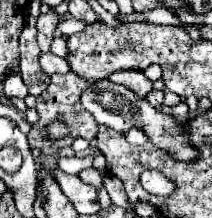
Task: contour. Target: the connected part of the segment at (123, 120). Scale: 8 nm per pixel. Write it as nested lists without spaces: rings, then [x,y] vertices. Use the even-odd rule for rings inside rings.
[[[96,80],[96,82],[90,84],[88,90],[84,90],[84,94],[80,96],[80,102],[82,102],[82,106],[84,106],[100,124],[104,124],[104,126],[108,126],[108,128],[114,128],[114,130],[118,130],[118,132],[126,132],[126,130],[132,128],[132,126],[142,126],[144,132],[148,134],[148,138],[150,138],[156,146],[168,150],[168,152],[170,152],[172,156],[176,156],[178,160],[188,162],[188,160],[194,160],[194,158],[196,158],[196,150],[190,148],[188,142],[184,140],[178,122],[174,122],[174,120],[172,120],[170,116],[166,116],[166,114],[160,114],[160,112],[154,110],[144,98],[138,98],[136,94],[132,94],[132,90],[128,90],[128,88],[120,86],[120,84],[114,84],[114,82],[110,82],[110,80]]]

